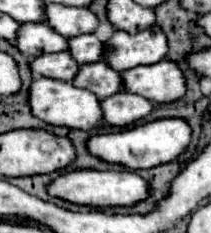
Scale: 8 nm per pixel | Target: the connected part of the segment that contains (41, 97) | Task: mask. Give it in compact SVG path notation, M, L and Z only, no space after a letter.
M37 77L27 95L27 103L31 109L31 115L57 127L69 127L69 129L93 129L103 123L103 113L99 107L99 99L89 93L87 89L77 89L69 81L57 81L57 79L47 79L47 77Z

